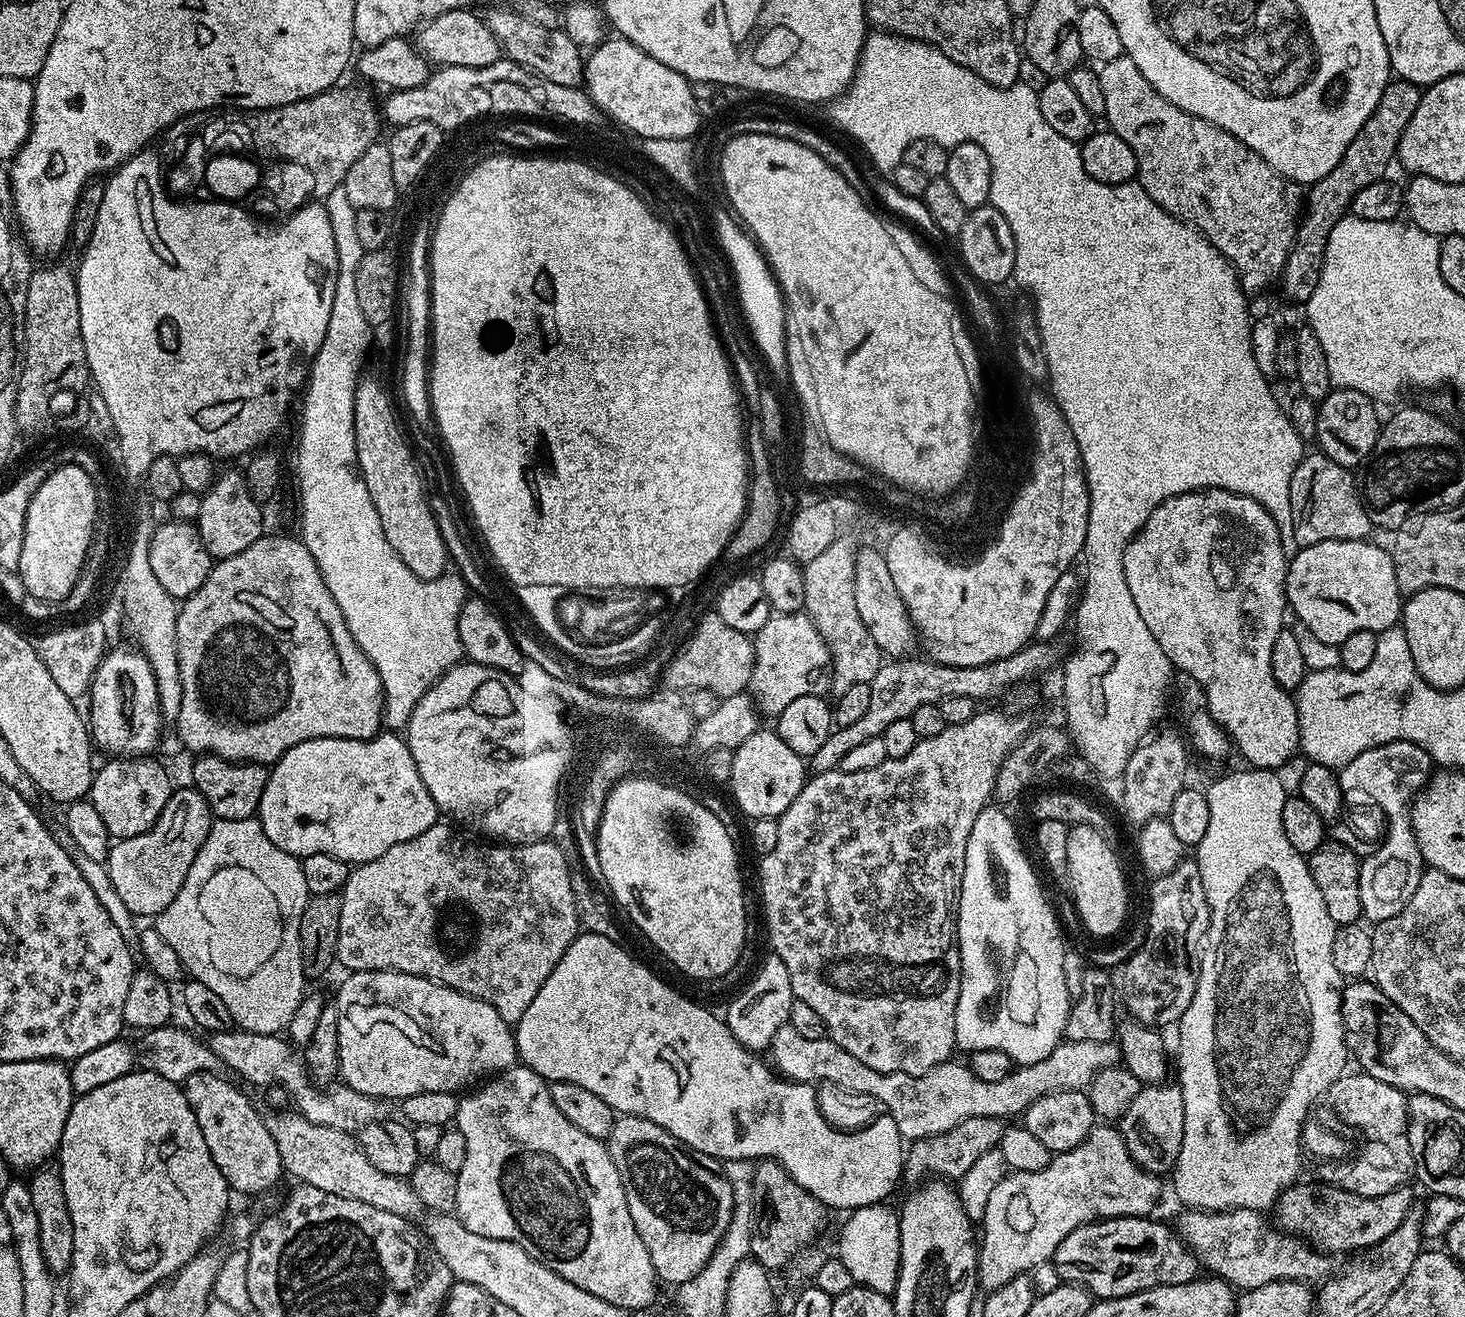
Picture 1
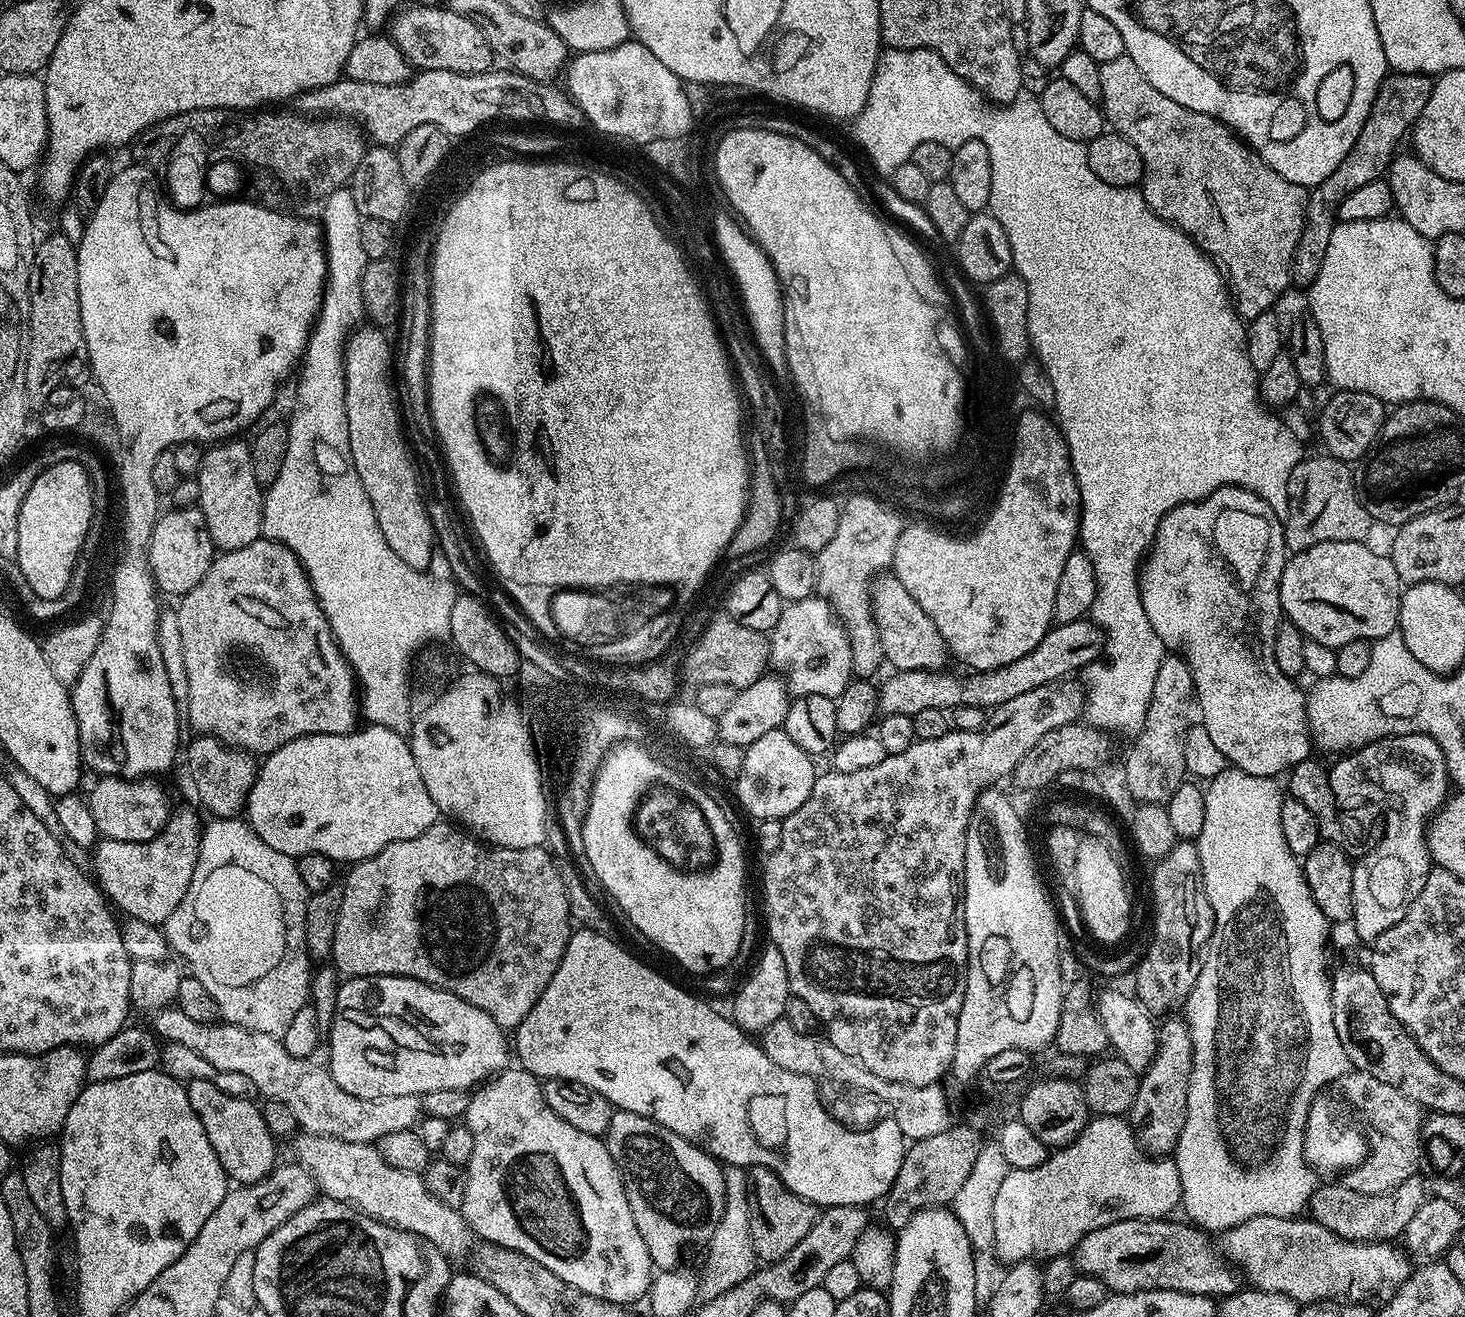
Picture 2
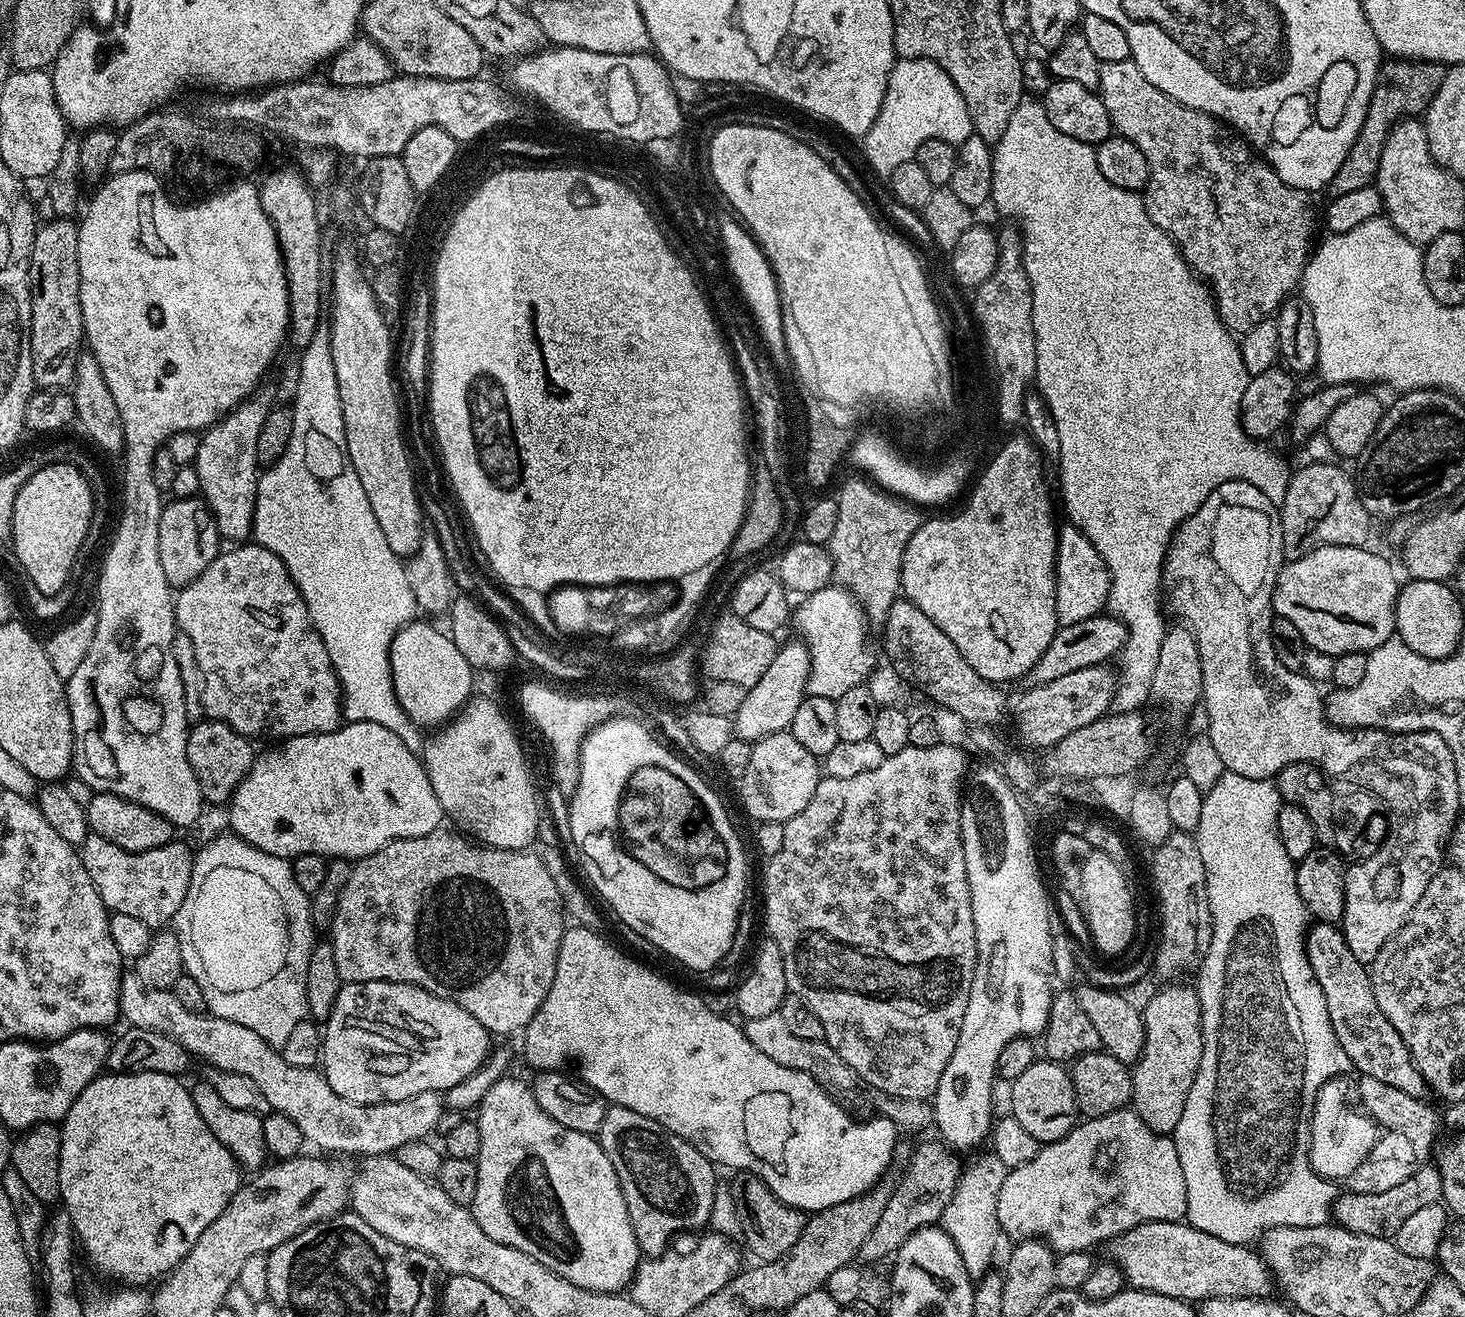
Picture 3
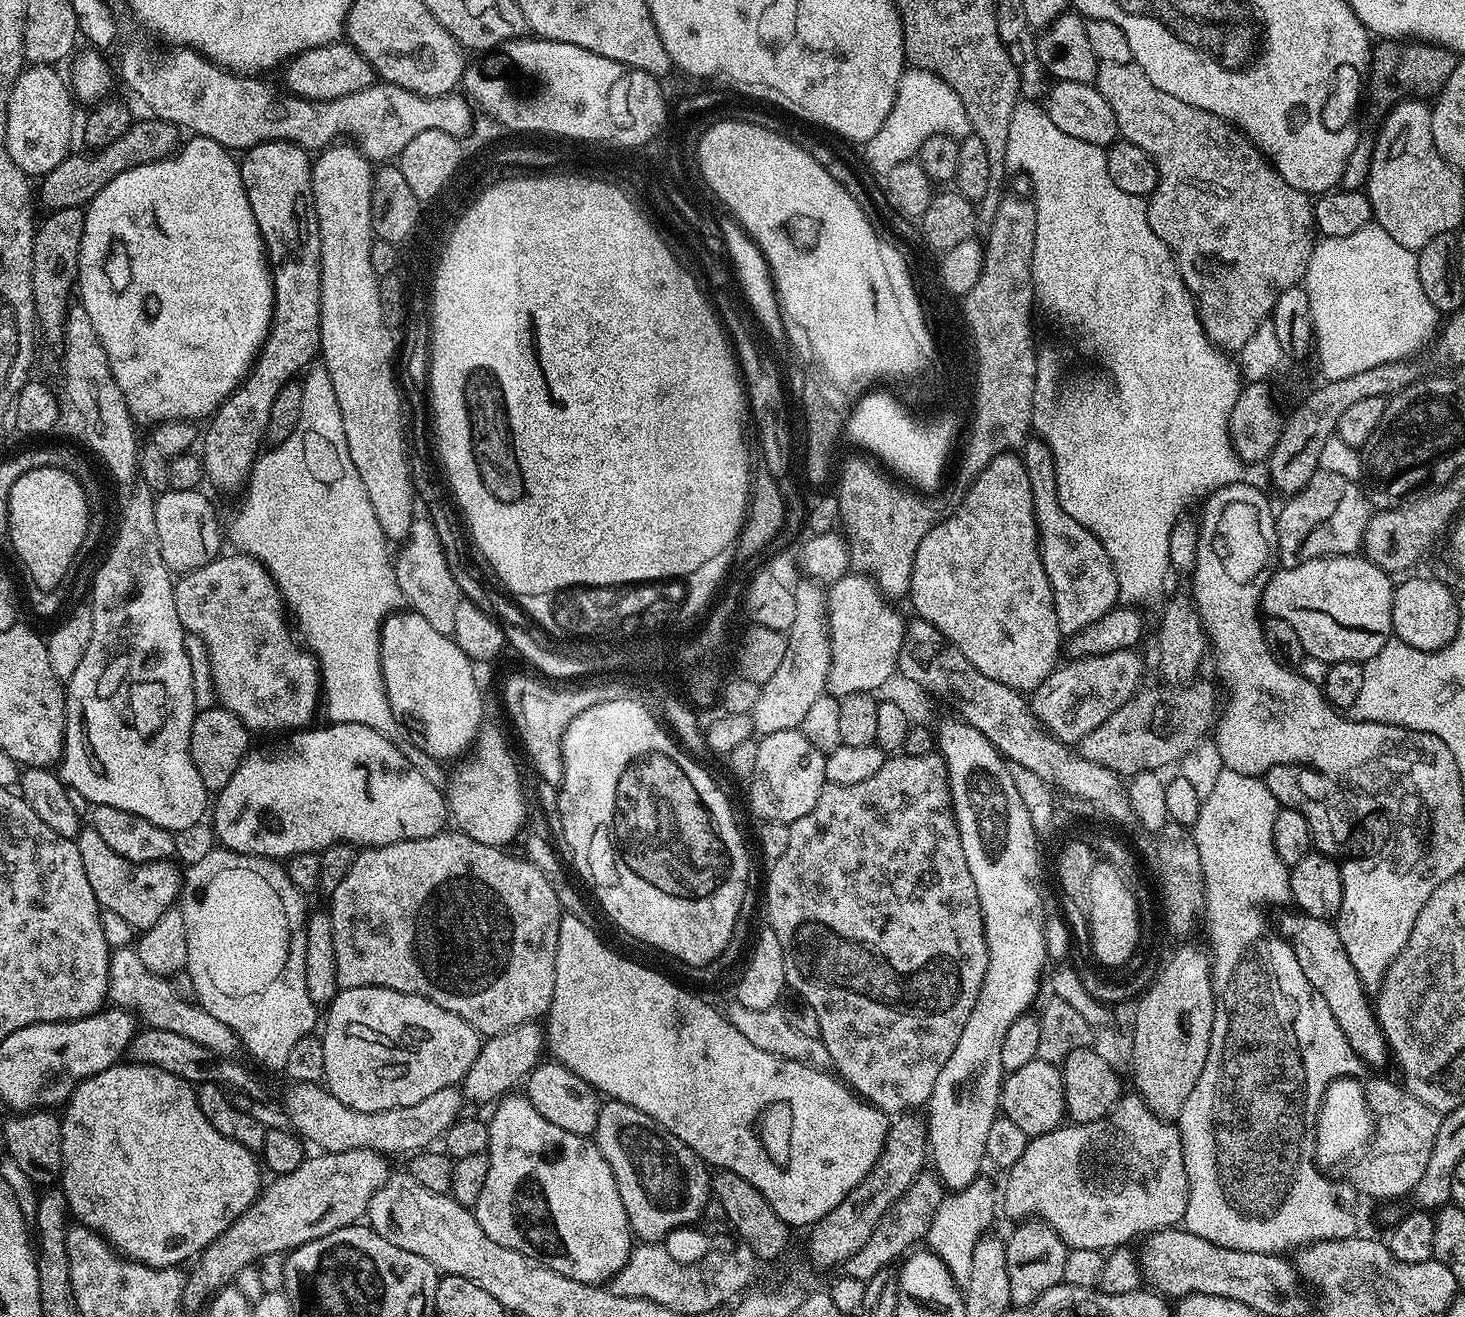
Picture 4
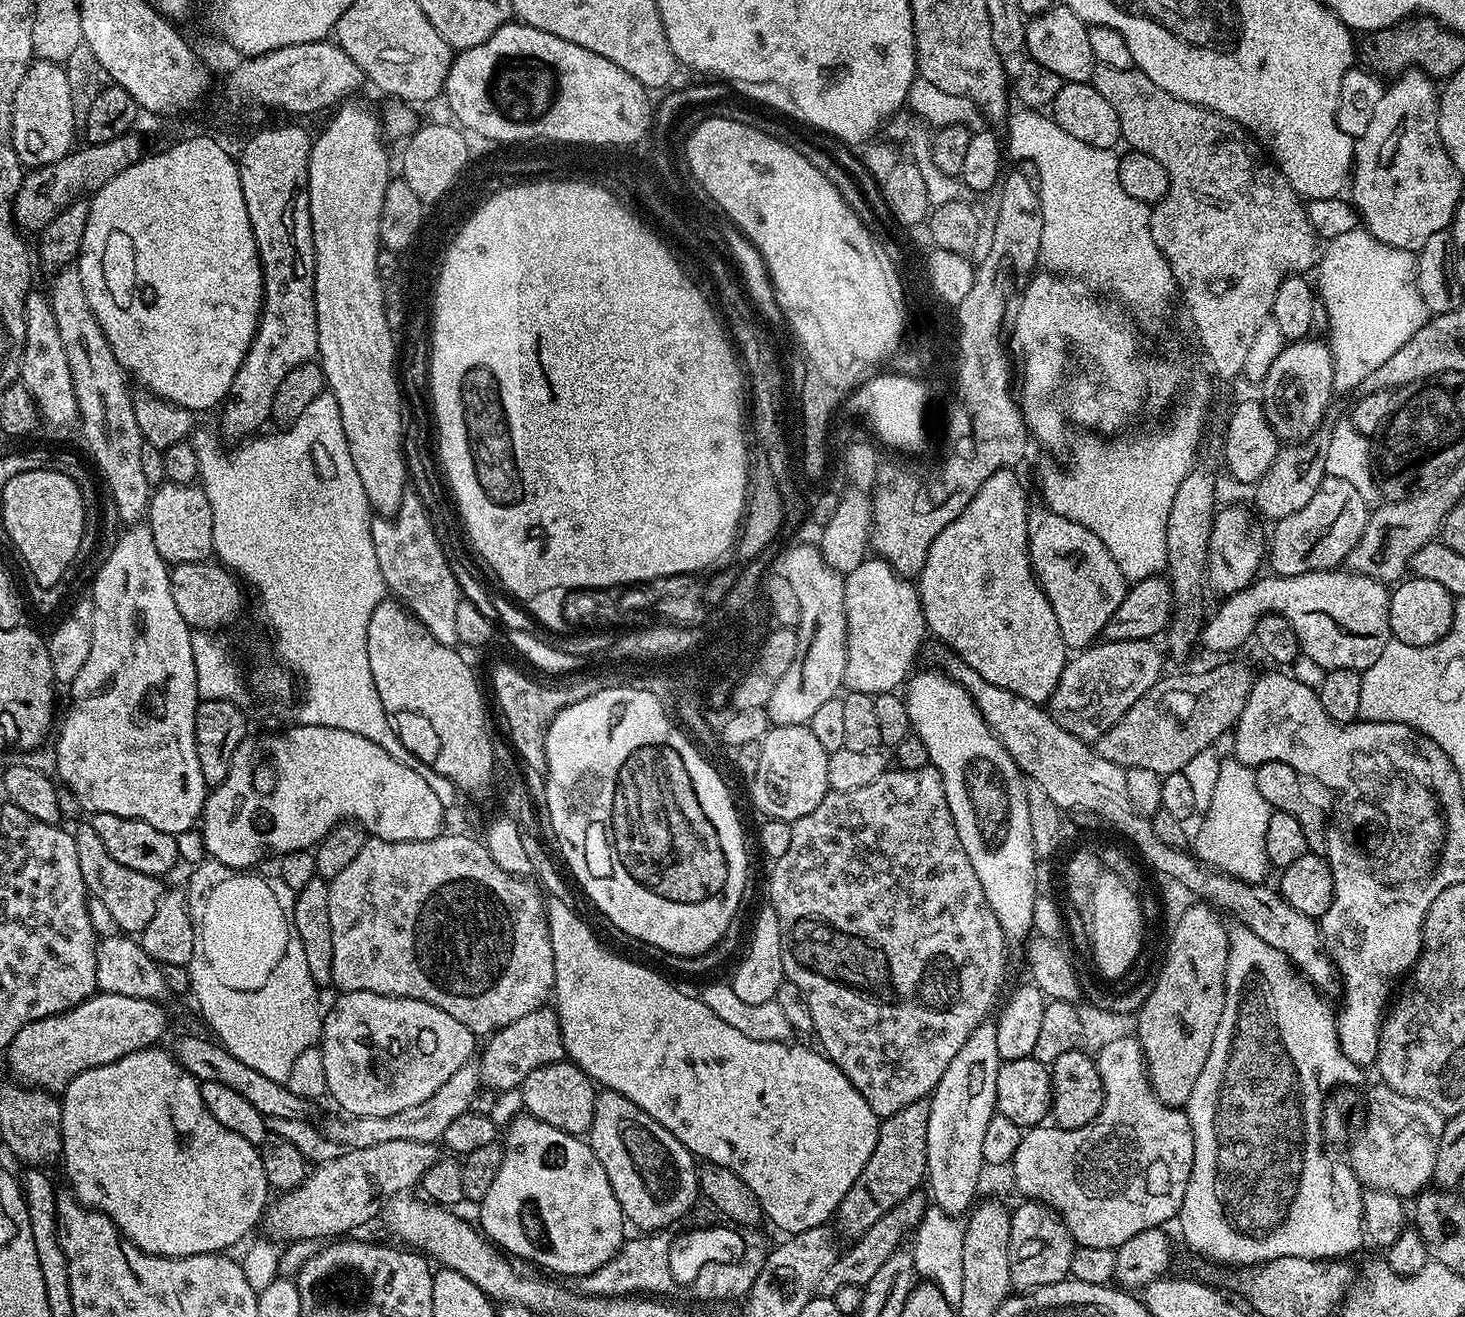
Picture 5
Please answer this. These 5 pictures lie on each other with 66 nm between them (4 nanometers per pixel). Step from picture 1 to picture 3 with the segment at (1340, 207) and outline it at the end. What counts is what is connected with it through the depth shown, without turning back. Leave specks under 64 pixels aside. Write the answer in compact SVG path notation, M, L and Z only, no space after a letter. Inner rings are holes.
M1388 58L1381 63L1368 103L1368 113L1364 115L1362 122L1362 130L1358 130L1358 138L1354 138L1354 146L1350 146L1346 154L1346 162L1338 166L1338 174L1334 174L1334 178L1328 183L1326 192L1329 197L1350 194L1350 190L1373 187L1378 174L1378 162L1382 162L1382 146L1392 133L1393 126L1399 120L1415 117L1428 109L1434 94L1438 94L1438 86L1442 86L1445 71L1445 65L1429 60Z

